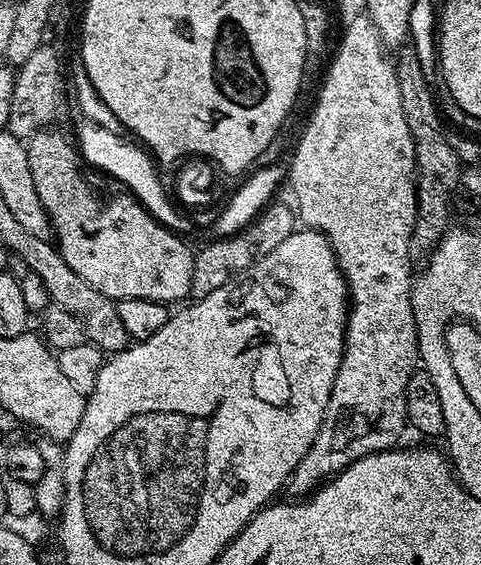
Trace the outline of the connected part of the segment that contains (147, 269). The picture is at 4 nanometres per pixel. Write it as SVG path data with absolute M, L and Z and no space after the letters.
M45 130L36 133L27 141L30 175L34 178L34 190L38 190L40 204L48 215L51 231L56 232L54 243L59 249L61 258L98 294L106 294L111 300L126 298L146 298L159 304L175 305L175 300L186 297L192 290L194 274L194 252L183 244L181 237L171 228L165 228L135 196L123 194L113 200L100 201L94 189L88 185L84 172L80 169L81 157L72 149L72 144L60 132Z

